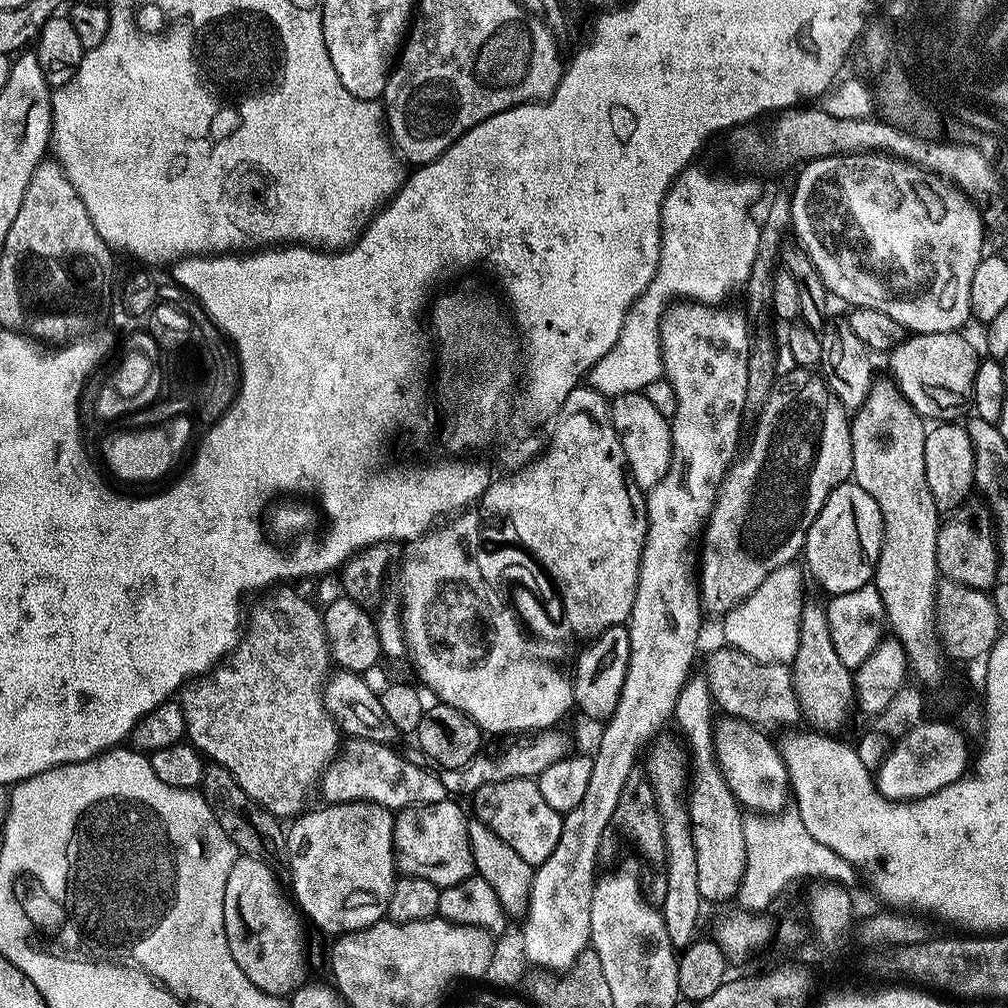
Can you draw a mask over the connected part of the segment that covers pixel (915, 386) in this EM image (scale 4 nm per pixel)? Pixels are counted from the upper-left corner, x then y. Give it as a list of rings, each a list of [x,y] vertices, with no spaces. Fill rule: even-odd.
[[[959,331],[954,332],[925,332],[923,334],[912,334],[905,339],[904,343],[892,349],[887,357],[888,364],[892,367],[891,379],[902,390],[902,394],[914,406],[919,416],[924,417],[928,422],[952,422],[964,412],[964,407],[969,407],[972,391],[974,390],[974,374],[978,370],[981,357],[976,356],[976,348],[960,336]]]

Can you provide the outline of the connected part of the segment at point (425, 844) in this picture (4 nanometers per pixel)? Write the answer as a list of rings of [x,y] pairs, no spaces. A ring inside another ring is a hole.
[[[449,798],[433,804],[413,804],[411,808],[401,808],[395,813],[392,826],[392,847],[396,854],[396,867],[405,877],[425,879],[439,889],[454,886],[467,876],[473,875],[472,847],[468,833],[469,817],[459,808],[455,799]]]

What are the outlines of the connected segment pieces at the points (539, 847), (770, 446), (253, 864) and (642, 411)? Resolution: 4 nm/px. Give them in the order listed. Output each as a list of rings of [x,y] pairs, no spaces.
[[[514,778],[503,780],[497,784],[482,786],[470,797],[475,819],[482,821],[502,842],[507,842],[516,853],[522,857],[522,862],[539,866],[546,862],[558,840],[562,838],[564,816],[546,798],[542,798],[542,790],[538,790],[536,780],[529,778]]]
[[[795,366],[789,368],[777,379],[762,414],[756,420],[754,431],[756,433],[752,436],[752,446],[748,450],[748,457],[744,461],[741,459],[739,462],[733,463],[732,467],[728,469],[727,477],[720,486],[719,494],[716,495],[716,505],[712,507],[712,514],[708,517],[706,529],[702,534],[704,561],[701,564],[699,561],[698,564],[700,599],[707,611],[709,608],[710,611],[717,612],[717,614],[726,613],[736,607],[774,570],[778,570],[783,564],[793,563],[803,553],[804,539],[808,537],[810,526],[814,522],[814,518],[818,518],[826,498],[830,498],[832,491],[840,484],[845,483],[852,475],[852,426],[849,409],[845,408],[843,402],[828,389],[828,383],[824,381],[823,375],[811,367]]]
[[[243,854],[237,855],[230,870],[230,878],[226,878],[224,899],[226,942],[230,946],[230,954],[234,954],[234,962],[238,962],[242,974],[246,974],[246,978],[250,978],[250,982],[254,982],[258,990],[262,990],[267,996],[288,998],[305,983],[307,977],[304,976],[308,972],[308,964],[304,961],[304,928],[300,925],[302,916],[297,905],[290,899],[285,885],[283,888],[279,878],[272,873],[272,866],[266,860]]]
[[[631,392],[611,397],[612,424],[620,436],[624,462],[630,473],[630,480],[637,489],[652,488],[668,472],[672,461],[672,425],[670,420],[654,408],[643,392]]]

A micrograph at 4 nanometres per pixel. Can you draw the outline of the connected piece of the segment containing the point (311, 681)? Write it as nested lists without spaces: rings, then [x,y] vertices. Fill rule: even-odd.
[[[292,588],[285,590],[284,604],[280,600],[264,600],[254,605],[252,621],[249,624],[247,621],[226,662],[193,679],[179,693],[187,739],[197,752],[230,770],[234,782],[264,811],[277,818],[295,817],[305,811],[304,799],[312,783],[315,780],[317,783],[342,740],[336,721],[326,710],[322,693],[330,657],[321,609],[303,600]]]

